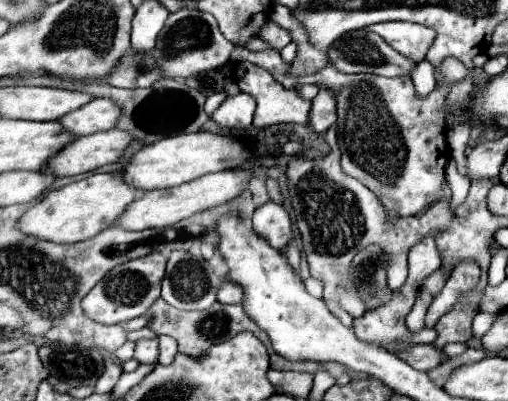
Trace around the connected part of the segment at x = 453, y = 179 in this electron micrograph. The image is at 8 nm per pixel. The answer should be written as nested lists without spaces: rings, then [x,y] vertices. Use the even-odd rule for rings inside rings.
[[[451,157],[445,165],[445,171],[447,171],[447,183],[453,191],[453,197],[451,197],[451,207],[459,207],[459,203],[465,201],[467,197],[467,191],[469,191],[469,179],[467,177],[461,177],[455,169],[455,159]]]

